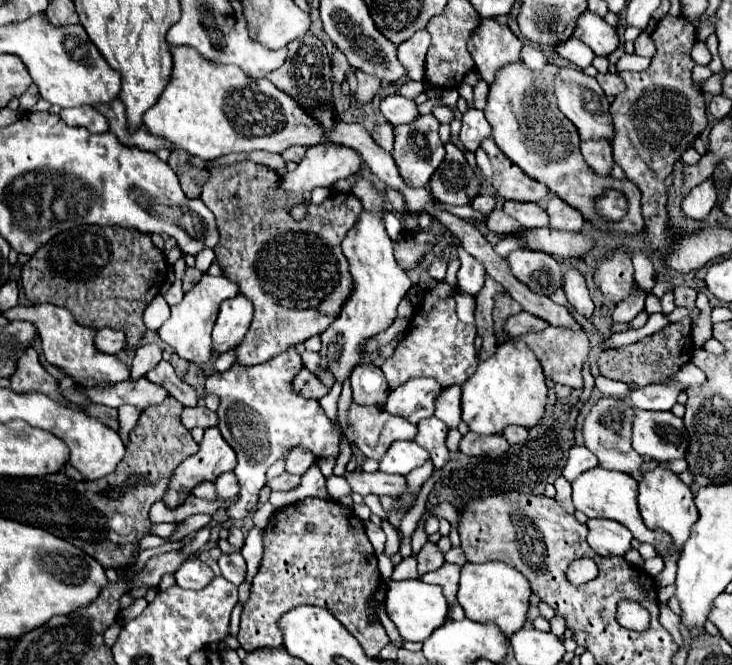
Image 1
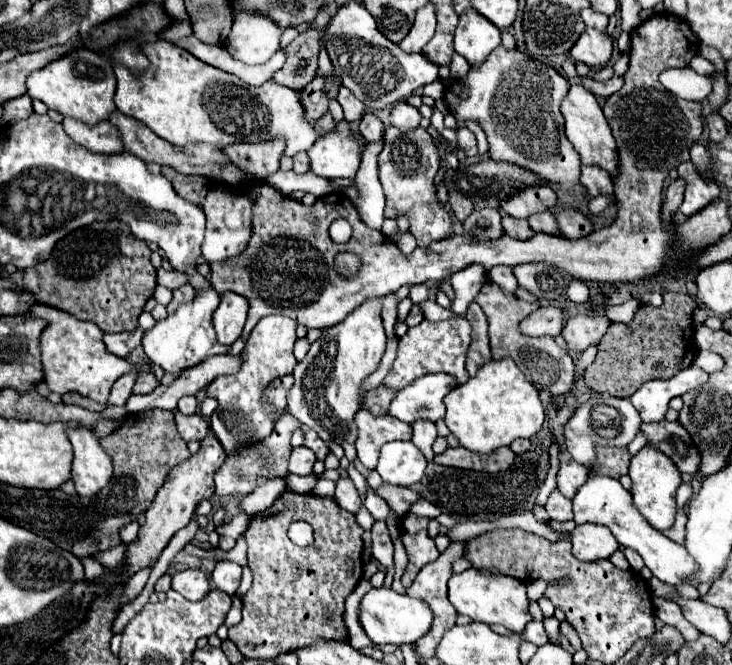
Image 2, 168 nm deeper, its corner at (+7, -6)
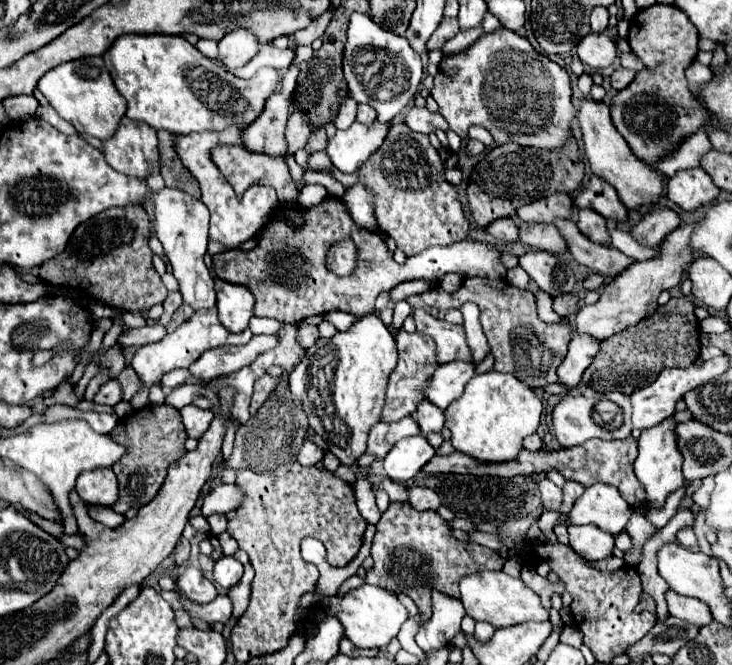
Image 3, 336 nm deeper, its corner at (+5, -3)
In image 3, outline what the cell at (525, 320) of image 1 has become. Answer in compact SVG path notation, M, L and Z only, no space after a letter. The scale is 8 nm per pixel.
M567 293L567 295L559 295L553 299L553 309L561 317L569 317L569 315L577 313L577 303L579 303L579 297L575 293Z

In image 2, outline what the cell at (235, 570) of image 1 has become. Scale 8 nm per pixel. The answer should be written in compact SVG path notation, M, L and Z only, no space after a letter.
M221 560L215 564L211 580L219 590L233 596L235 590L239 588L239 582L241 582L241 566L235 562L229 562L229 560Z

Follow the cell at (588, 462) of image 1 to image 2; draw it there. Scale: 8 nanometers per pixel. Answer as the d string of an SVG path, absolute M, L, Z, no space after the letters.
M569 460L569 462L563 462L561 468L559 468L559 474L557 474L557 490L565 496L565 498L573 498L577 488L581 484L585 484L585 480L589 478L589 468Z

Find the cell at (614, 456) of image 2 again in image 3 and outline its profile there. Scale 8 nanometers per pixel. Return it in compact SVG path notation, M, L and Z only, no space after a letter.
M627 437L623 441L601 441L601 439L591 439L579 447L569 447L569 449L559 449L559 451L521 451L517 459L497 463L497 465L487 465L479 463L467 455L461 453L451 453L447 457L435 455L427 467L423 467L425 473L459 473L459 475L497 475L497 477L515 477L515 475L533 475L533 473L549 473L549 471L559 471L567 481L577 481L585 487L591 487L595 483L607 483L619 489L621 497L627 499L631 507L645 503L645 489L637 481L633 473L633 461L637 459L637 441L633 437Z

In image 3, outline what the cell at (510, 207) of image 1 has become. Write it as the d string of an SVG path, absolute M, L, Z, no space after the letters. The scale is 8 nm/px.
M557 219L553 225L561 231L563 239L567 241L567 247L569 247L569 253L573 255L573 259L577 263L601 273L601 275L617 277L629 265L637 263L635 259L623 255L615 247L607 247L607 245L599 245L599 243L589 241L587 237L583 237L577 231L577 225L569 219Z

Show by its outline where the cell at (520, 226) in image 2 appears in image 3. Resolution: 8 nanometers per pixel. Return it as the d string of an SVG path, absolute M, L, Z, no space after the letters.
M523 223L519 229L519 237L521 237L521 243L549 251L549 253L565 253L567 251L565 239L561 237L557 227L553 227L553 225Z

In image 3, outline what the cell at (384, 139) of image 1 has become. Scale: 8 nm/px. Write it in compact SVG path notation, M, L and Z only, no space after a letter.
M359 105L359 113L357 113L357 121L365 123L365 125L371 125L373 121L377 119L377 111L371 107L371 105Z

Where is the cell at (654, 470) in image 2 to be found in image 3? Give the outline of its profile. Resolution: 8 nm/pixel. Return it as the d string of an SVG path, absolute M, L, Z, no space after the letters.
M671 417L655 427L643 429L641 437L639 437L639 457L635 459L635 475L647 491L649 507L661 507L665 503L667 495L685 483L683 473L681 473L683 455L677 449L675 427L677 427L677 421Z

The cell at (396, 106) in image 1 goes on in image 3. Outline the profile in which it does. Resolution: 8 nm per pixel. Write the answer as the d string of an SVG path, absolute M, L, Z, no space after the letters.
M413 107L413 109L405 115L405 123L411 127L411 131L425 133L425 135L435 133L437 129L447 131L449 127L441 113L431 113L427 107L421 107L421 109L419 109L419 107Z

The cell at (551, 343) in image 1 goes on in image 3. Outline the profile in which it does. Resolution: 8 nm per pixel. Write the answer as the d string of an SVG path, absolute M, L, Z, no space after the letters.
M465 277L461 287L455 293L447 293L441 287L437 287L427 293L421 293L421 295L411 295L405 301L413 309L435 307L439 311L457 309L465 301L477 303L477 307L481 311L479 323L489 341L491 353L495 355L495 371L511 373L529 387L543 387L549 383L557 383L555 371L567 355L567 345L571 341L573 329L571 329L571 323L567 317L561 317L561 321L557 321L557 323L543 323L537 317L537 305L535 305L535 297L531 291L517 289L517 287L509 285L505 279L493 281L493 279Z

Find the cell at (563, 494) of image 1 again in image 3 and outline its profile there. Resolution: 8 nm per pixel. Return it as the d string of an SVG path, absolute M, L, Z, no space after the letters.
M547 477L541 479L539 493L541 493L545 509L549 509L549 511L557 511L559 509L559 505L561 505L561 489L553 481L549 481Z

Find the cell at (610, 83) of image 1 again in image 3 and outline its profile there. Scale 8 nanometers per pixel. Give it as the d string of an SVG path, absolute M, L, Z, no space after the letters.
M621 67L621 69L613 71L613 75L611 75L611 85L619 91L619 89L625 89L633 79L635 79L635 71Z

